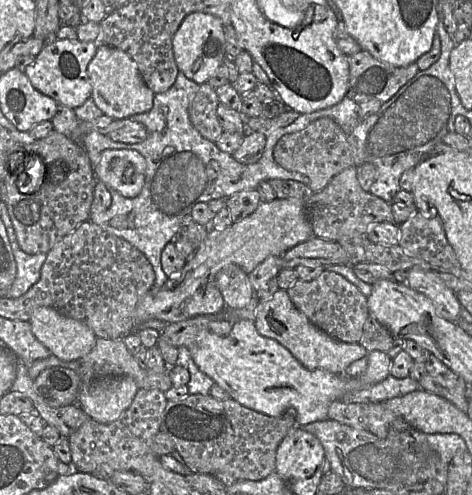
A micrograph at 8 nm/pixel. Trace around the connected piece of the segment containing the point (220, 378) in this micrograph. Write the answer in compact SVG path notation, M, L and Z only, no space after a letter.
M237 320L227 336L218 336L210 330L188 348L198 368L224 389L232 399L254 411L279 417L288 409L296 412L296 423L303 427L328 419L330 404L351 391L373 385L390 375L392 359L386 352L368 352L366 371L356 377L336 374L302 365L292 353L272 338L261 335L253 321Z

